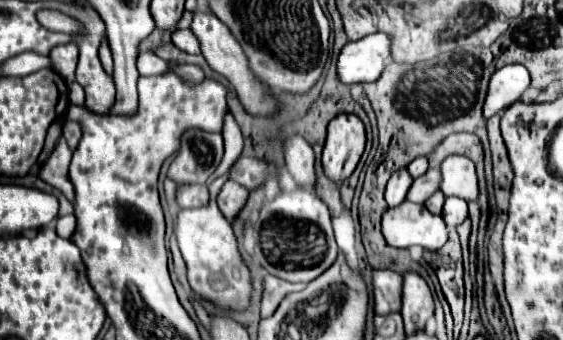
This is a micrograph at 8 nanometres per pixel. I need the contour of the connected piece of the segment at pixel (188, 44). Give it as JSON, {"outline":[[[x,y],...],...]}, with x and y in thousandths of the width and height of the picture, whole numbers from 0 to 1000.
{"outline":[[[314,88],[304,112],[307,112],[307,129],[321,147],[336,159],[352,162],[357,156],[353,118],[346,100],[339,100],[343,88]]]}

